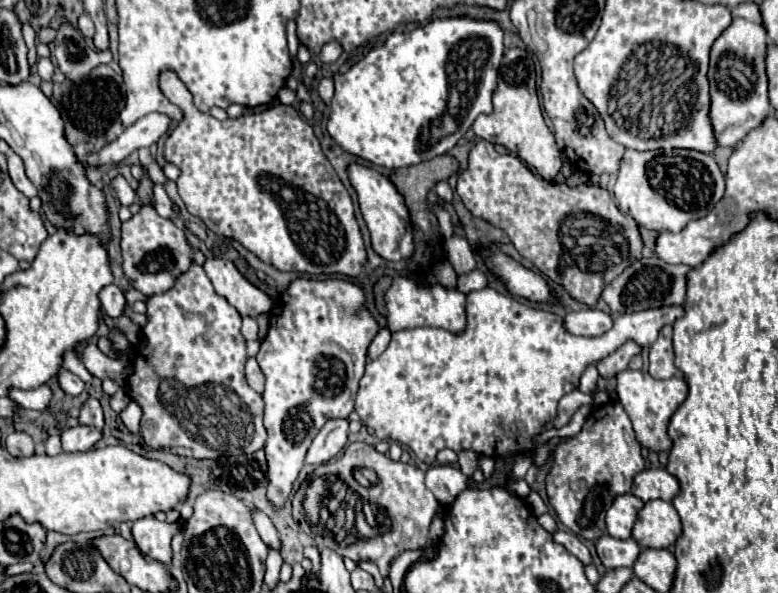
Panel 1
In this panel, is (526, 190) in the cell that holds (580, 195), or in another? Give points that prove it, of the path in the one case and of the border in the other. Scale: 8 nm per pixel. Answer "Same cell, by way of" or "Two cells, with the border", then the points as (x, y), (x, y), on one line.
Same cell, by way of (553, 191)

